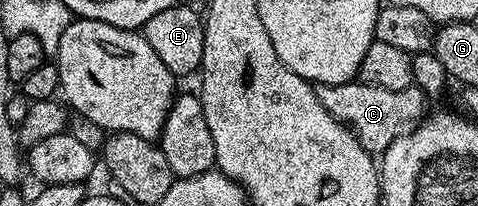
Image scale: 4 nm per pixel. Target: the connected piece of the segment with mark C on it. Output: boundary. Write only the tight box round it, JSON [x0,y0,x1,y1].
[315,81,428,153]

